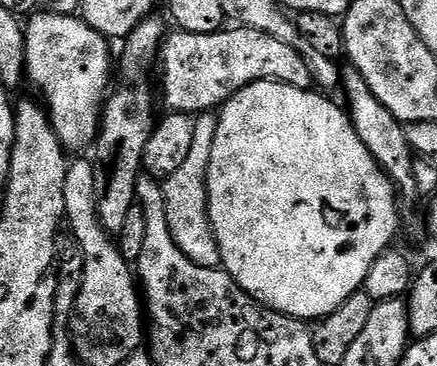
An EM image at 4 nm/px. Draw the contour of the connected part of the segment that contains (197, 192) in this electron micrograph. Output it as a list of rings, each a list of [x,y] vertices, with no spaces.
[[[201,114],[193,120],[191,151],[187,154],[183,166],[179,166],[179,170],[175,170],[175,174],[171,174],[163,184],[167,226],[173,243],[187,259],[198,264],[200,268],[216,268],[221,262],[217,240],[214,239],[213,230],[209,226],[209,203],[205,198],[205,174],[211,156],[211,146],[215,142],[216,129],[216,115]]]

